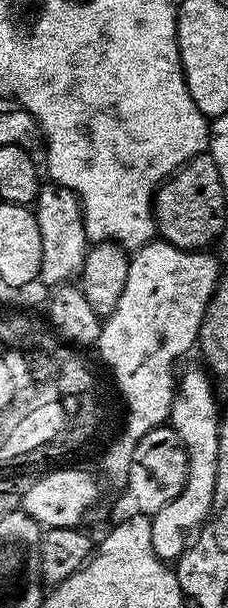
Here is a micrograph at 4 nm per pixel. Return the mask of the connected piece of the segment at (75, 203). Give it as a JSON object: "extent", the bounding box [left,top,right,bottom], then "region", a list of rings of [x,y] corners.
{"extent":[34,182,90,286],"region":[[[51,182],[41,183],[34,201],[34,211],[38,222],[38,234],[42,234],[42,266],[39,279],[45,280],[48,286],[60,286],[65,282],[72,282],[79,277],[82,266],[86,262],[86,254],[90,247],[90,241],[84,225],[84,208],[80,205],[80,198],[61,184]]]}

